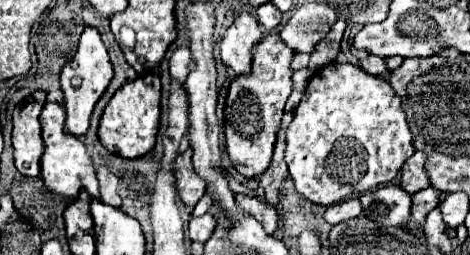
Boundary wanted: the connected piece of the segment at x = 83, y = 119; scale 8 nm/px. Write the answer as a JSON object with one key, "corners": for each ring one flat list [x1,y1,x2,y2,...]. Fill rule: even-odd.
{"corners":[[87,27,85,33,81,35,81,43,79,43,79,49,77,49,73,61,69,65,65,65,65,69,61,71,61,87,63,87,63,95,65,95,63,101,65,101,65,113,67,113,67,121,65,121,65,131,67,133,77,135,77,137,87,133,89,121,91,121,91,113,95,109,95,103,101,99,101,95,109,87,111,79,113,79,113,67,111,67,107,49,105,49,97,29],[73,77,81,77,83,79,79,89,75,89,71,85]]}

